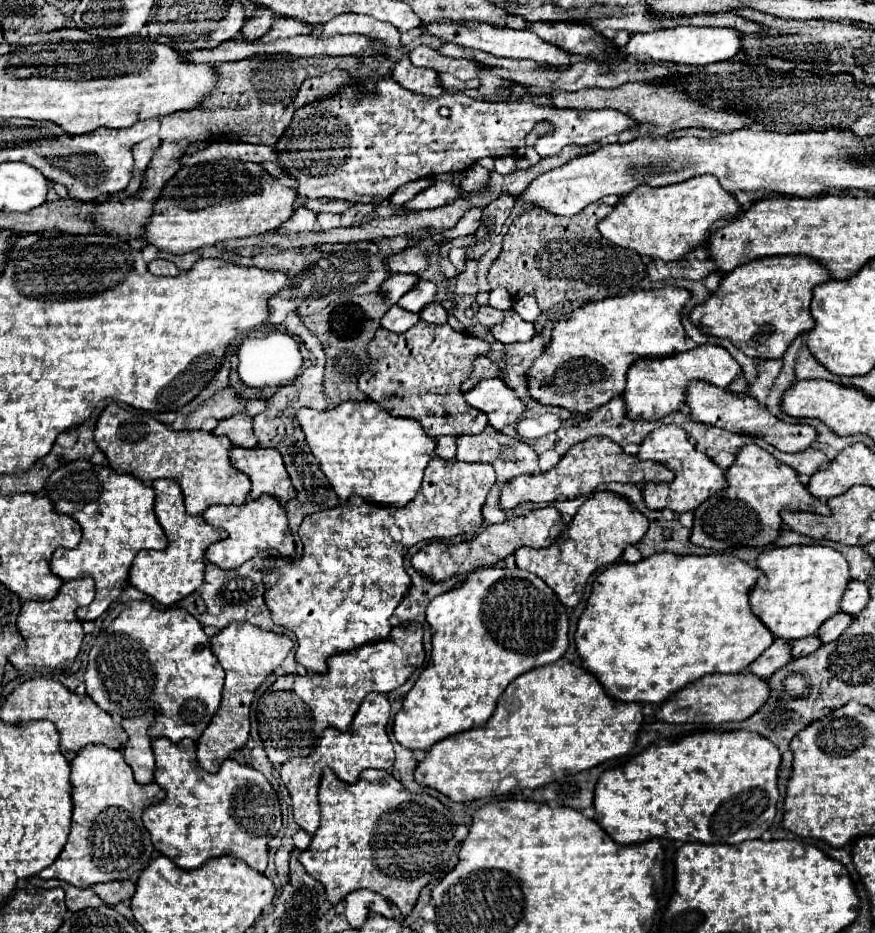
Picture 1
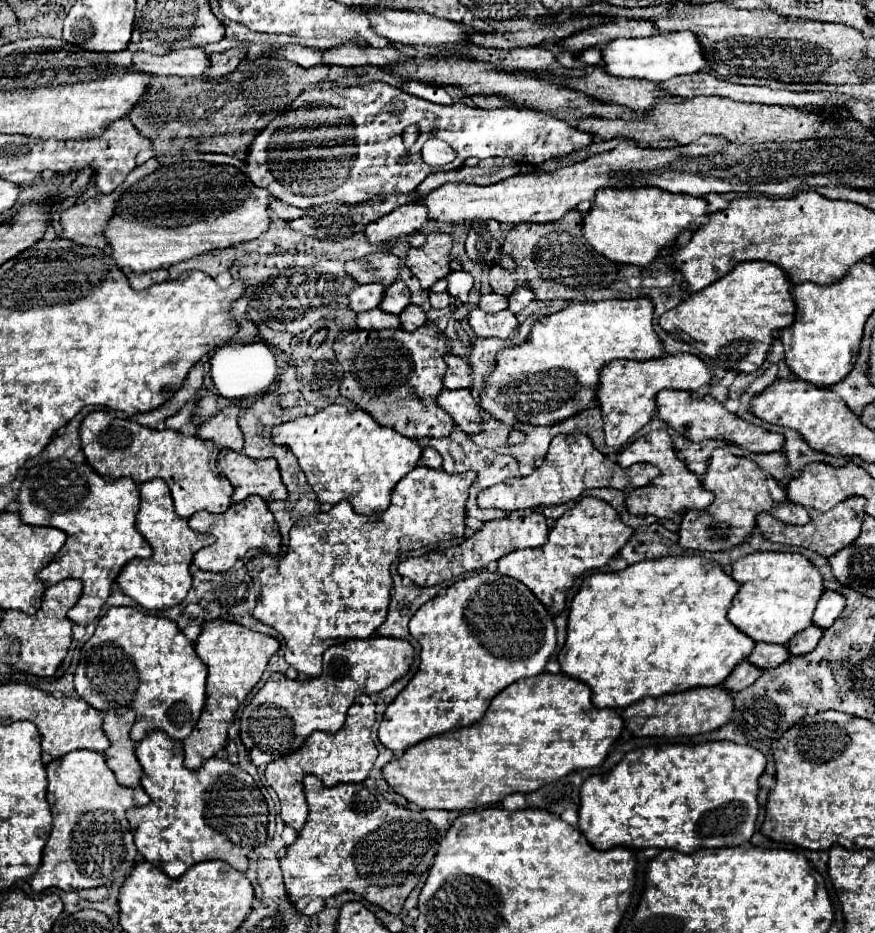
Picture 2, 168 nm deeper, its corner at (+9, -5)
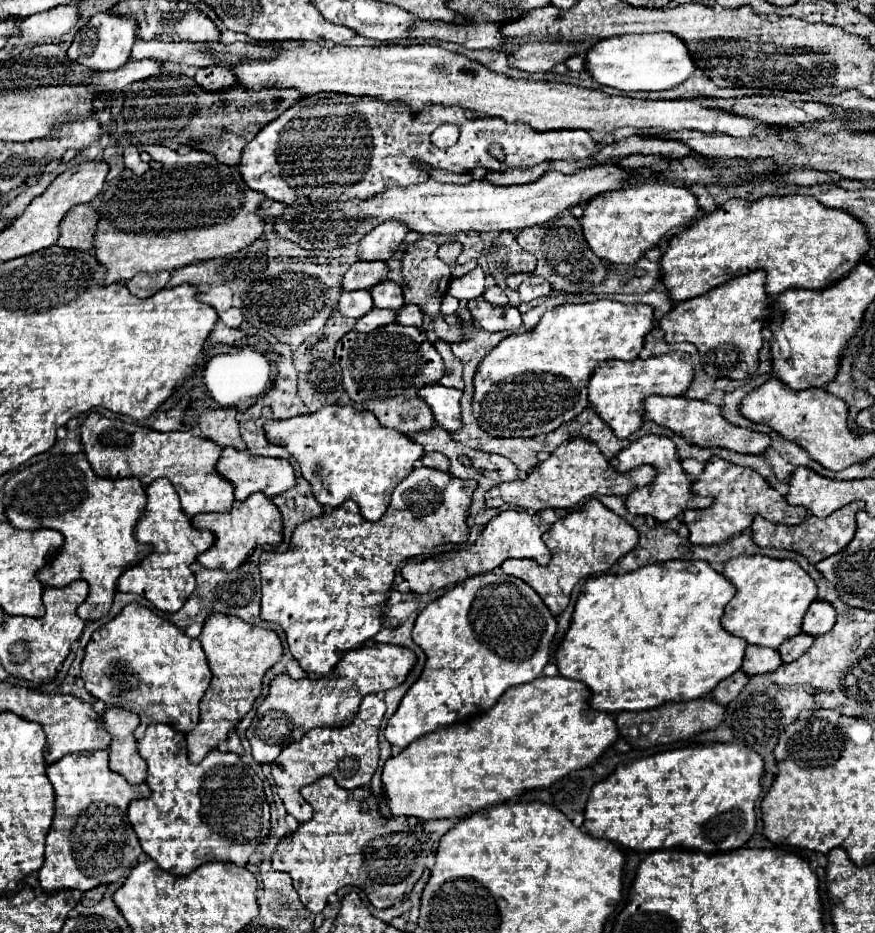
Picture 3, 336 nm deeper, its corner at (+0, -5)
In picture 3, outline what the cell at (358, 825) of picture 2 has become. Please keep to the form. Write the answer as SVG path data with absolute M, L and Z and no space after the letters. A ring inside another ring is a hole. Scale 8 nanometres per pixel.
M333 777L317 779L301 793L313 807L313 819L281 839L273 853L273 867L291 875L299 899L309 911L323 911L327 897L349 885L359 887L377 909L409 899L423 871L435 863L435 843L425 833L423 821L417 817L383 817L371 789L347 791Z

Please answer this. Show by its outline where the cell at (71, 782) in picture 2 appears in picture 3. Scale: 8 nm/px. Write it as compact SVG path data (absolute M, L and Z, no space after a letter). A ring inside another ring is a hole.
M83 751L83 753L69 753L61 757L57 763L47 767L47 777L55 789L55 817L53 827L47 835L45 847L45 863L39 871L39 883L45 891L53 889L77 889L89 891L103 883L119 883L127 879L129 869L139 863L139 855L143 853L139 839L127 819L127 807L139 793L133 785L123 779L123 775L109 769L107 751Z

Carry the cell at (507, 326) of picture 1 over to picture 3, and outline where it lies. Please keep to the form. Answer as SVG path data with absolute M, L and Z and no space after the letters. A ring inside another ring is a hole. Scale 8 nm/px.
M477 297L477 299L471 299L467 307L469 307L473 319L485 331L513 331L523 325L519 309L511 307L511 305L495 307L495 305L487 303L483 297Z

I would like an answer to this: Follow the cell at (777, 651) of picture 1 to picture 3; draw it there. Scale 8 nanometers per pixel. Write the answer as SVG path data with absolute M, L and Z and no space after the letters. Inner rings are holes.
M737 671L737 673L733 673L731 677L727 677L723 683L719 683L719 685L715 687L715 691L711 693L711 697L713 697L717 703L727 705L727 703L731 703L731 701L741 693L741 689L747 685L749 679L751 679L751 675L747 675L747 673L743 673L743 671Z

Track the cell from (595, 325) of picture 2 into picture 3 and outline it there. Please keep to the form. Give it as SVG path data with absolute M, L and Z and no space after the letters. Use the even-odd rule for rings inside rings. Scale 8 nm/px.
M603 299L579 305L561 305L547 311L533 331L505 337L489 355L485 355L473 379L473 413L481 427L495 437L547 435L589 407L587 385L595 367L607 359L637 359L645 347L645 335L651 331L651 327L653 307L649 305L623 305L619 301Z

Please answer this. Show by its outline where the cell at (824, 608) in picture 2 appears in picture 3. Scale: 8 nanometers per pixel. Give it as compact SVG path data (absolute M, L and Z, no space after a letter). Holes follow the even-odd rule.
M815 601L811 603L803 619L803 633L825 635L835 625L835 619L837 619L837 611L835 607L831 607L829 601Z

